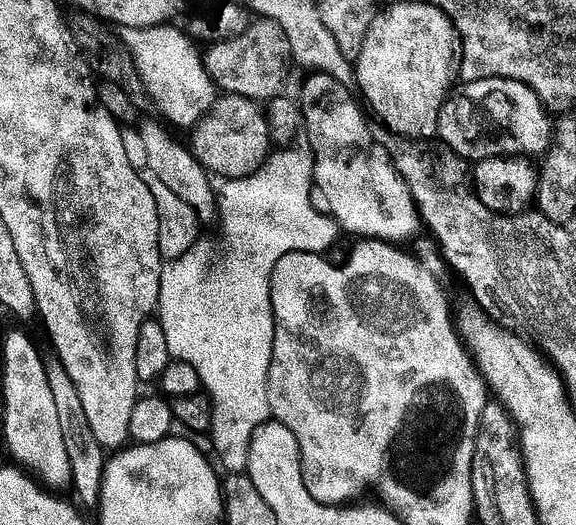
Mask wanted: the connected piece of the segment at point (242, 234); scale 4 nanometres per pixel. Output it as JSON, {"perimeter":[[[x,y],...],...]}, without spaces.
{"perimeter":[[[283,149],[278,153],[272,154],[264,163],[262,169],[257,173],[253,173],[247,179],[229,179],[220,186],[217,191],[217,224],[223,230],[223,251],[227,255],[223,255],[216,261],[209,248],[204,245],[197,245],[189,253],[185,253],[180,259],[172,259],[164,266],[161,273],[161,293],[159,294],[159,310],[157,312],[157,320],[163,327],[165,333],[165,341],[168,342],[168,351],[172,360],[180,359],[189,365],[193,365],[193,369],[197,369],[197,373],[203,382],[202,390],[211,398],[213,404],[213,425],[209,432],[209,440],[215,446],[215,451],[219,454],[219,459],[223,462],[222,470],[224,472],[241,475],[247,470],[247,462],[249,461],[249,445],[253,433],[257,433],[257,429],[262,423],[271,419],[271,410],[269,409],[269,397],[267,396],[267,382],[269,381],[269,365],[273,361],[273,341],[275,340],[275,318],[273,317],[273,297],[271,296],[271,278],[273,277],[273,269],[277,265],[277,261],[281,261],[281,257],[285,257],[289,253],[297,253],[298,251],[314,251],[316,253],[327,253],[327,250],[335,243],[335,238],[341,235],[340,228],[337,226],[330,214],[321,212],[315,208],[315,203],[311,200],[311,187],[313,188],[313,180],[315,178],[315,160],[307,157],[302,159],[295,152],[295,149]]]}

